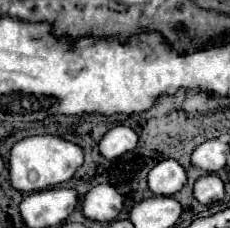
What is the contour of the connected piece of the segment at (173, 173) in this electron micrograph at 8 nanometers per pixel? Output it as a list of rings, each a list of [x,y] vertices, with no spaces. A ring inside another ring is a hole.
[[[165,159],[157,163],[147,177],[149,191],[155,195],[175,195],[187,181],[185,169],[175,159]]]

